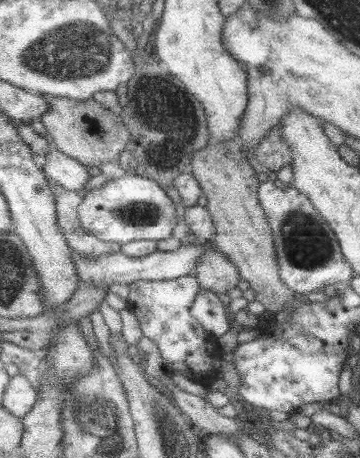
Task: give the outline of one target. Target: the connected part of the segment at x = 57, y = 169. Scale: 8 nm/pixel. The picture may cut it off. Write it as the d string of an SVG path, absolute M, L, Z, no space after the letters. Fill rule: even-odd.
M57 147L46 153L46 158L41 163L52 182L70 191L82 191L93 175L93 170L89 166L66 155Z

